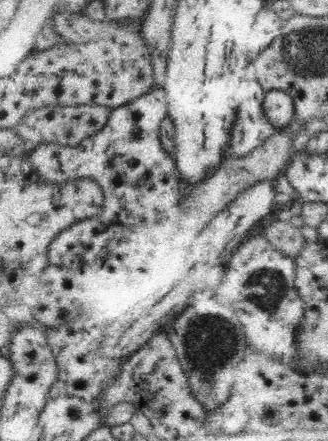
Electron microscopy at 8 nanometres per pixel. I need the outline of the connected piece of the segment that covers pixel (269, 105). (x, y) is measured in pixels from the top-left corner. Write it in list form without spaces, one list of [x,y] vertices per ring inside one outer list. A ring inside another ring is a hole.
[[[283,90],[265,91],[263,110],[275,130],[286,128],[296,118],[293,98]]]

